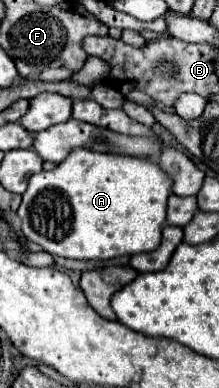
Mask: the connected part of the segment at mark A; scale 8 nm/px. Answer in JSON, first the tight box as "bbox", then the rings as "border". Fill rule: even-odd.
{"bbox":[18,149,172,259],"border":[[[76,149],[64,163],[52,171],[42,171],[28,179],[28,189],[22,195],[18,217],[22,235],[40,245],[52,257],[66,259],[112,259],[116,255],[134,255],[152,251],[160,245],[162,227],[166,221],[166,201],[172,193],[172,183],[148,159],[128,159],[126,155],[94,153]]]}

